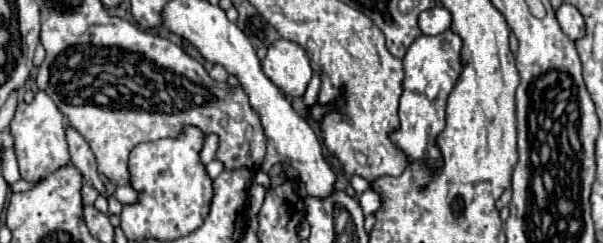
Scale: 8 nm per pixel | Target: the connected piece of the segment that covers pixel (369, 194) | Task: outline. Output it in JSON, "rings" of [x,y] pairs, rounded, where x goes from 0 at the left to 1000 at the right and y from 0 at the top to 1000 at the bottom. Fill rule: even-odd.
{"rings":[[[612,778],[595,811],[595,835],[599,835],[599,860],[602,860],[605,885],[622,877],[629,860],[629,802],[619,778]]]}

